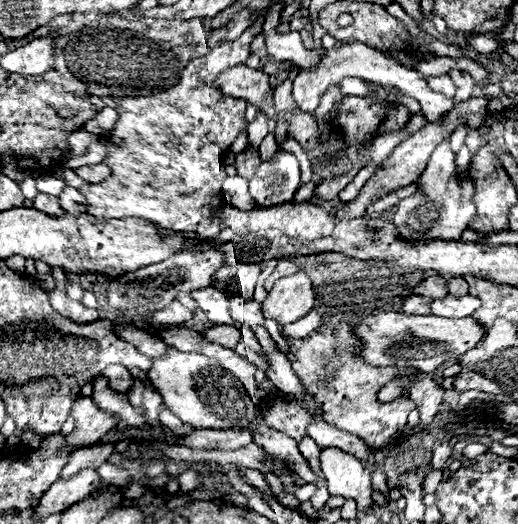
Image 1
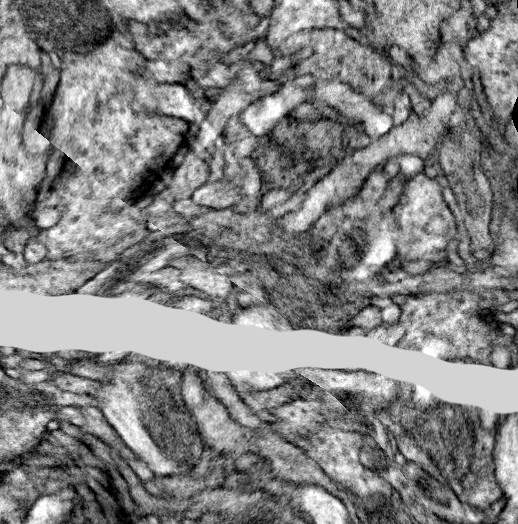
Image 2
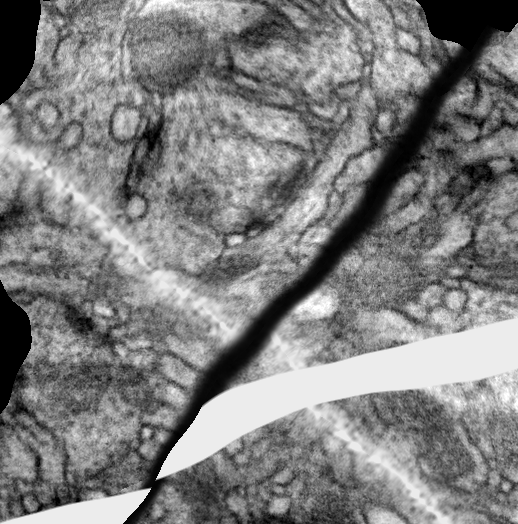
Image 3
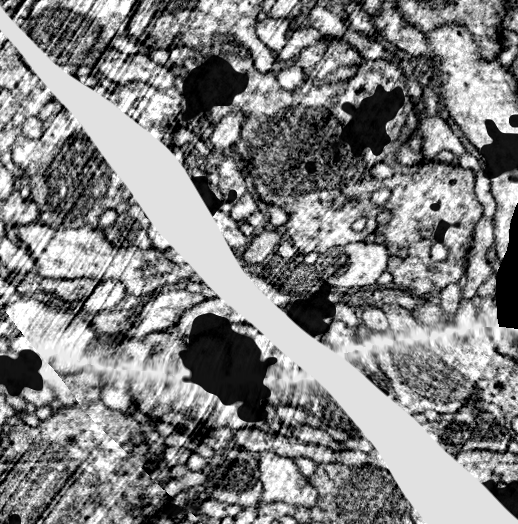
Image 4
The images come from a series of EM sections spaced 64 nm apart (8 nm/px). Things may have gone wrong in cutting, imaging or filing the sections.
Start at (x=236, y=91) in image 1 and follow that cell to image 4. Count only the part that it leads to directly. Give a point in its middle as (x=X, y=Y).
(x=119, y=69)

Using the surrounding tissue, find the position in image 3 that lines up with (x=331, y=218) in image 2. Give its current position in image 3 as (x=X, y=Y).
(x=419, y=205)

